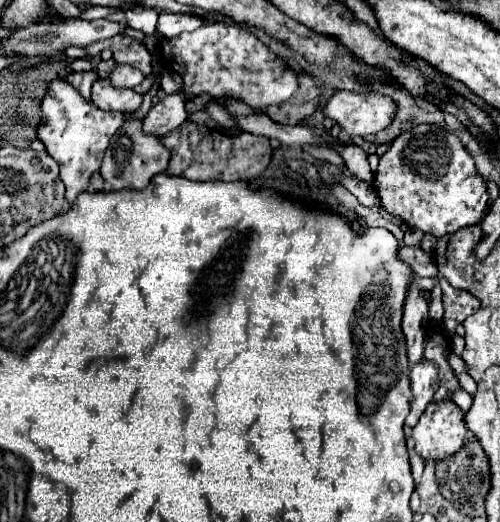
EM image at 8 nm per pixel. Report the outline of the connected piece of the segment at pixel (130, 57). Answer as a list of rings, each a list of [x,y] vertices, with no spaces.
[[[114,35],[112,39],[104,39],[88,47],[92,57],[98,57],[100,51],[104,49],[110,49],[114,53],[116,63],[126,63],[126,65],[132,65],[134,69],[140,69],[144,75],[152,75],[152,69],[150,69],[152,57],[150,57],[150,51],[142,43],[126,35]]]

